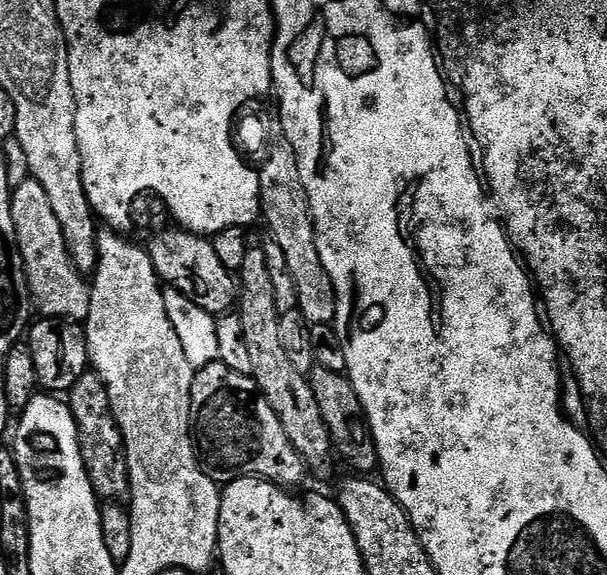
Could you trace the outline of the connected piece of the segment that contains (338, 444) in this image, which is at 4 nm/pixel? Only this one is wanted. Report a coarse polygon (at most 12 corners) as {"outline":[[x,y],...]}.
{"outline":[[315,365],[308,379],[335,453],[362,476],[379,469],[347,375]]}

